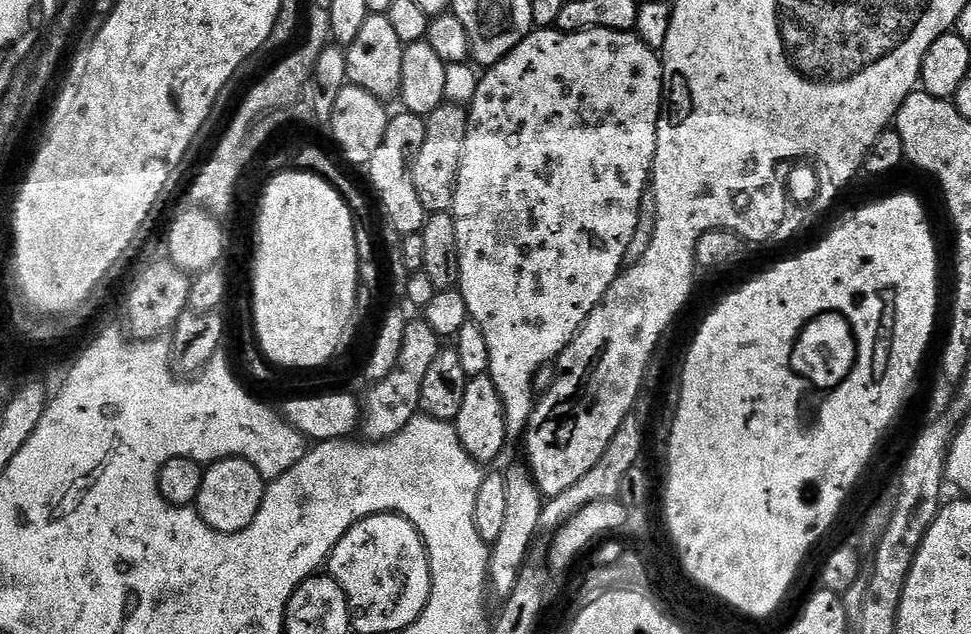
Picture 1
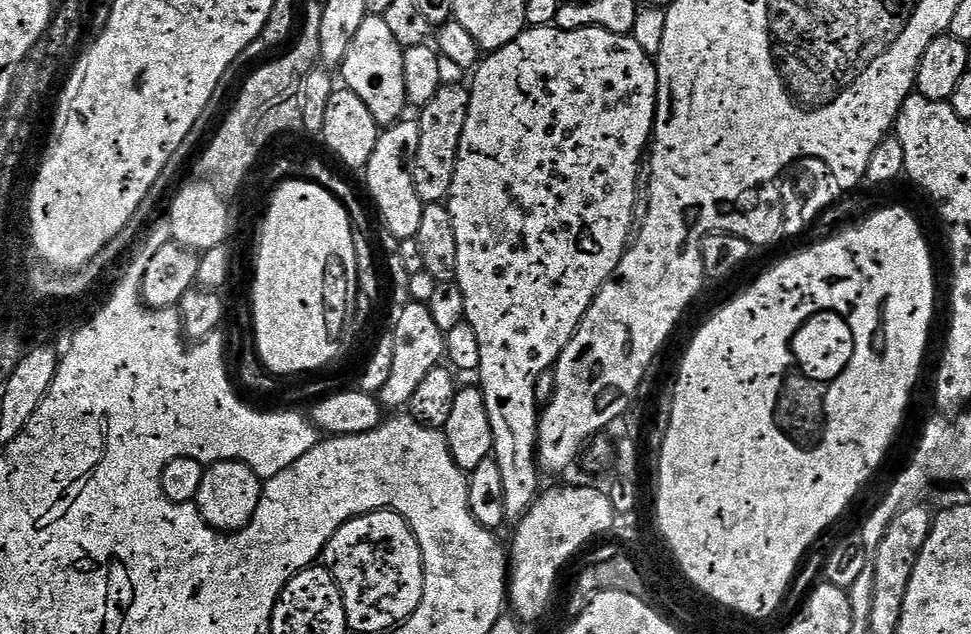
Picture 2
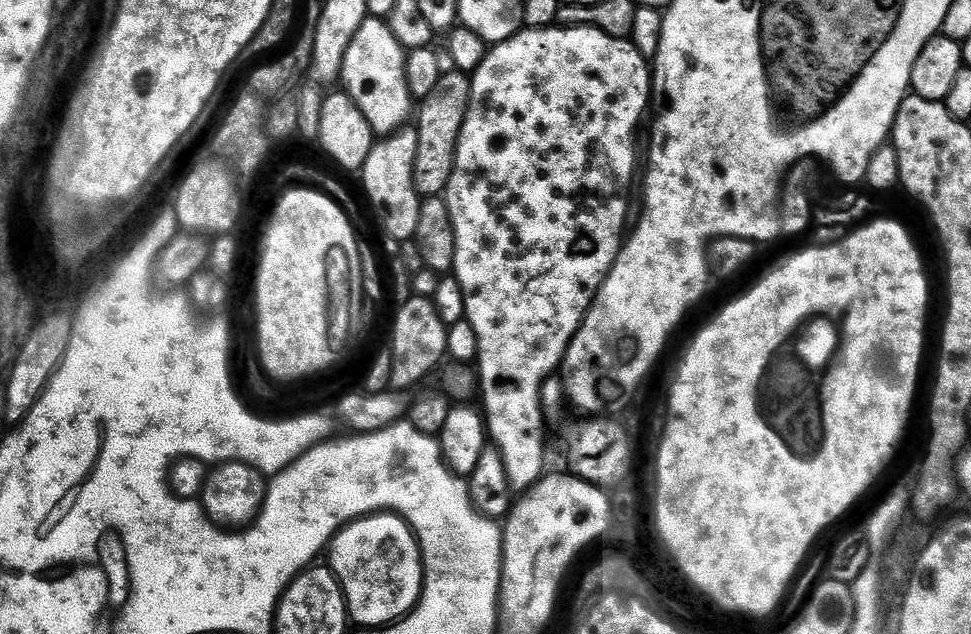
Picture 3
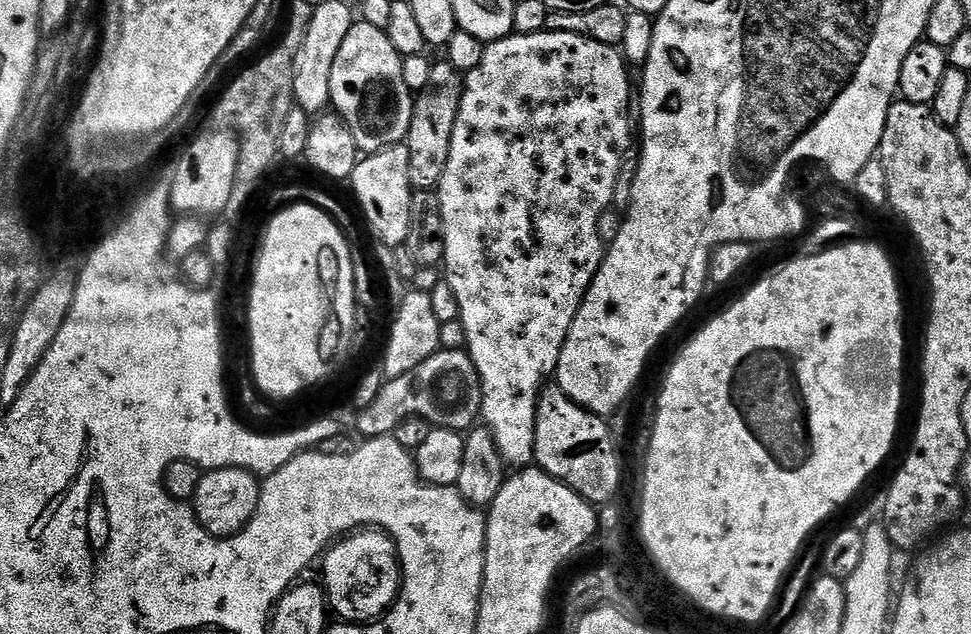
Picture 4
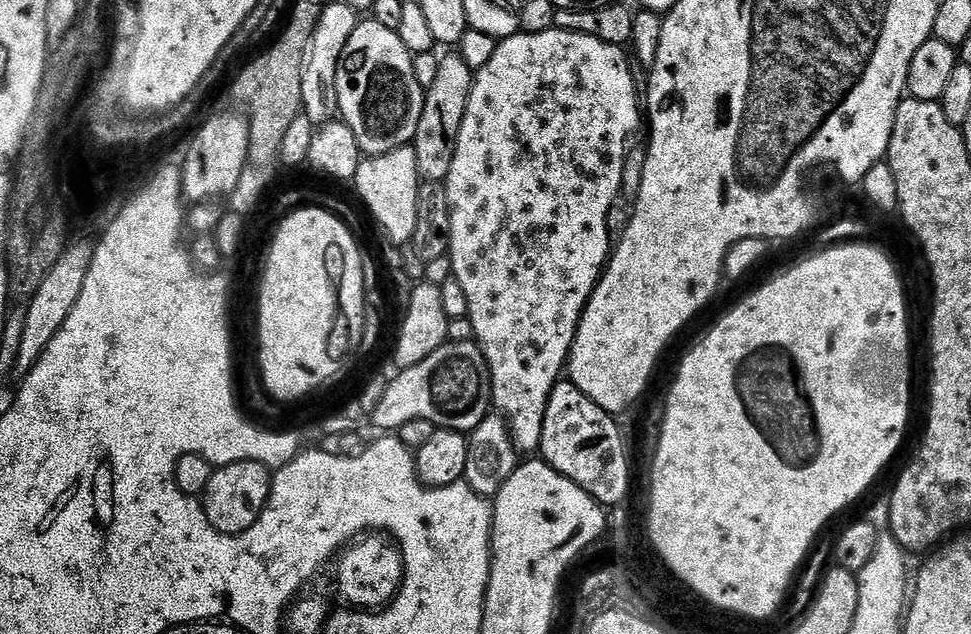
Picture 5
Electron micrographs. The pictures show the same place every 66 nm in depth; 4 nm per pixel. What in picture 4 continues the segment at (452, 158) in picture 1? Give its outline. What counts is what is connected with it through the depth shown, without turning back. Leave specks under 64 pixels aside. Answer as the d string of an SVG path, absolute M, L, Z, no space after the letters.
M433 63L431 69L428 85L419 89L415 97L416 109L406 141L410 150L410 182L416 190L432 190L440 183L446 162L450 162L450 140L454 134L454 122L458 122L460 99L464 93L461 73L451 64Z

